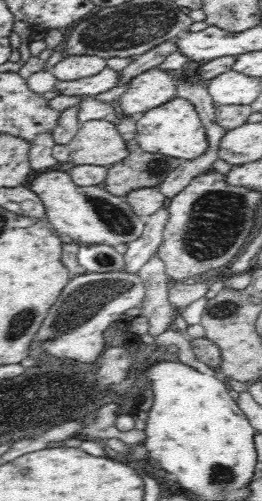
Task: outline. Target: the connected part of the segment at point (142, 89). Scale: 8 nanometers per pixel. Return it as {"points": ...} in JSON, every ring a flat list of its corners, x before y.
{"points":[[153,68,144,71,128,83,128,87,118,97,121,109,127,113,143,113,163,105,177,96,177,77,174,73]]}

